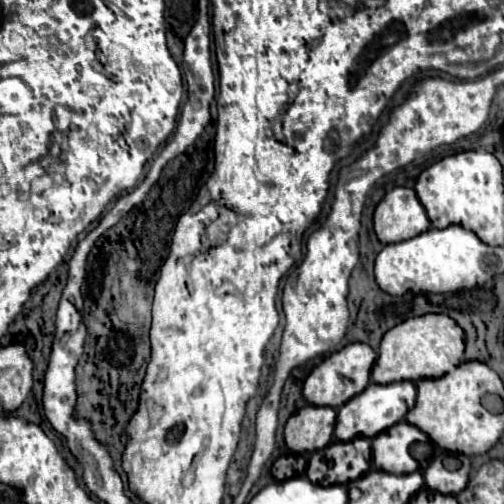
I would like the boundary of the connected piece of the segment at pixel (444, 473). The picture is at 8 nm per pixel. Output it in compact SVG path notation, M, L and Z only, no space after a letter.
M435 453L429 467L423 471L425 485L433 491L457 495L461 489L465 489L469 481L469 467L471 461L467 455L461 453Z

